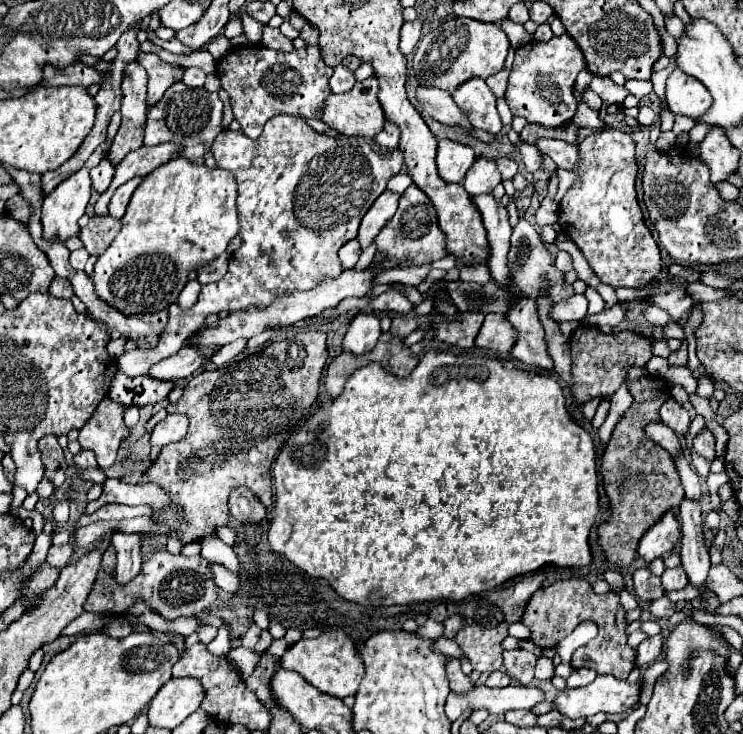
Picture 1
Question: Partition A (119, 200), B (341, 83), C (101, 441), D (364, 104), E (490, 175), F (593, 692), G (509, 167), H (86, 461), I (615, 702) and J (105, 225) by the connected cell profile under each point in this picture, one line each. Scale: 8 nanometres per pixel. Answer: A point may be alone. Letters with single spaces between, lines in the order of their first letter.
A
B
C
D
E
F I
G
H
J

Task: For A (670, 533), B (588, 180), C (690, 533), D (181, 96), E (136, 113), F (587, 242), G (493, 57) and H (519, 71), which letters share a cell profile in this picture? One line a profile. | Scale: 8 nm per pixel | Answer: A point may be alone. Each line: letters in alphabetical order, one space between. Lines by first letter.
A
B F
C
D
E
G
H

